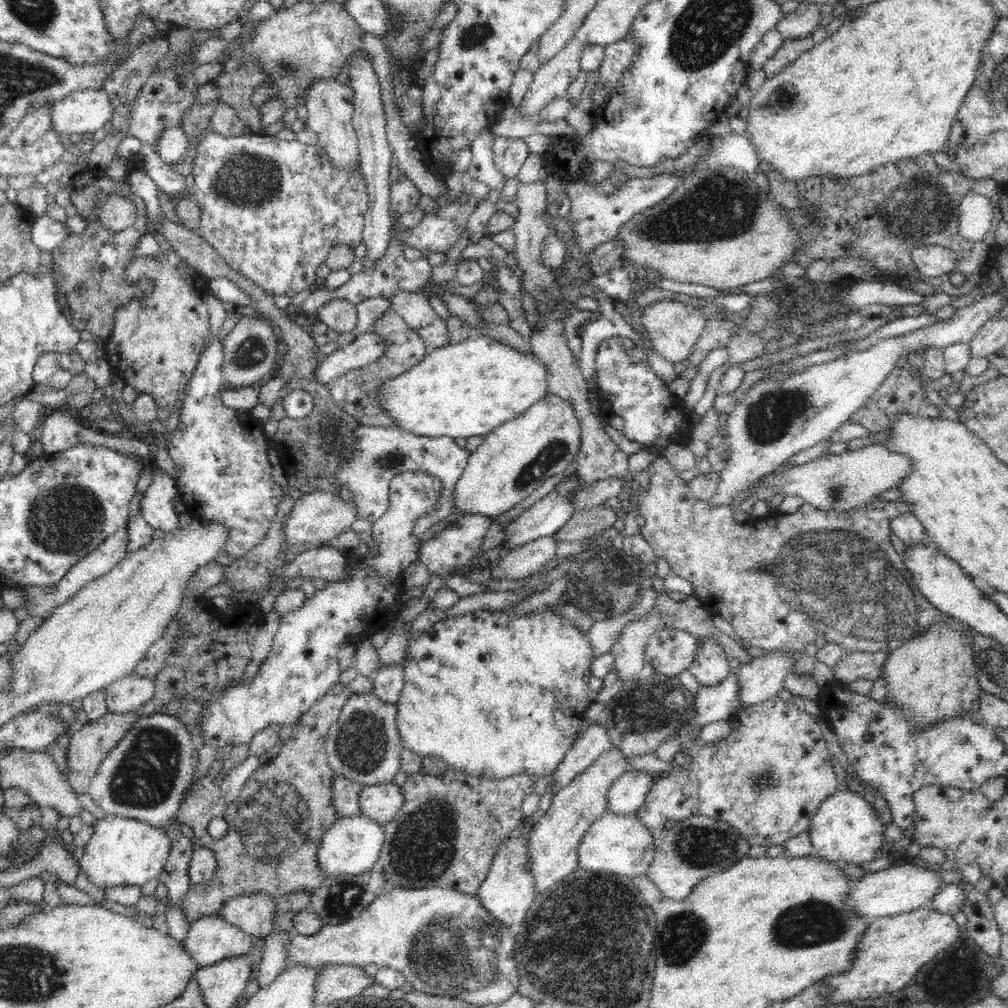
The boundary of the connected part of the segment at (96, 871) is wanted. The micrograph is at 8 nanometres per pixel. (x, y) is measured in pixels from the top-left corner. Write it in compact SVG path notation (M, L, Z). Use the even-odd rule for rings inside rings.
M104 815L94 821L94 832L85 850L79 854L77 863L79 870L86 873L88 880L102 890L120 884L141 887L157 878L164 870L170 851L171 842L162 827L134 818Z

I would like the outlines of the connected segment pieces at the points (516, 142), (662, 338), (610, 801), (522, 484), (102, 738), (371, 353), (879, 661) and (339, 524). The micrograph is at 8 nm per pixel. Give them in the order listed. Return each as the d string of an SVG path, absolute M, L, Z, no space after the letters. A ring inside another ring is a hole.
M494 134L492 156L496 168L506 179L514 178L518 174L529 153L524 138L502 137Z
M662 299L643 308L641 324L648 331L653 348L678 369L682 362L686 362L686 358L690 358L692 348L706 326L707 318L708 312L702 309L675 299Z
M632 770L618 777L606 793L607 810L616 814L633 814L644 804L648 791L660 775Z
M545 394L540 400L529 406L524 414L509 420L483 437L480 447L470 454L466 469L456 484L454 511L461 510L464 515L480 513L493 520L496 516L504 514L530 496L548 478L564 472L570 464L577 461L581 446L580 432L579 418L568 399L557 394Z
M108 711L102 718L96 722L88 722L80 727L75 727L69 734L69 738L64 742L66 749L66 774L67 781L77 794L86 794L89 792L90 782L100 762L108 756L108 753L124 738L129 728L140 718L141 711L133 711L126 714L118 714Z
M372 330L356 337L350 344L321 358L313 376L328 384L349 370L354 370L379 359L385 351L385 342Z
M878 650L878 652L852 652L841 656L833 666L834 681L842 684L856 682L858 678L875 681L883 675L883 664L892 650Z
M318 491L304 494L295 501L283 526L284 542L298 544L319 540L321 543L336 538L341 532L350 529L351 524L357 519L356 507L353 503L347 504L338 495Z

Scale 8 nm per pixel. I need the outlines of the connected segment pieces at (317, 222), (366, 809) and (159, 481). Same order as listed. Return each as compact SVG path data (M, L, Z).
M206 131L199 134L199 137L193 174L189 178L189 194L198 203L201 210L198 233L216 249L216 252L224 258L230 268L254 281L254 284L260 286L268 294L273 297L276 294L285 294L290 295L292 298L295 294L309 288L314 283L317 279L316 268L325 262L332 249L335 249L336 246L342 246L342 244L347 244L355 249L361 243L369 196L360 165L356 166L354 170L338 170L330 164L328 155L320 143L310 145L299 140L282 140L276 135L269 136L252 132L250 135L236 135L235 137L226 138L224 135L216 133L216 131Z
M393 782L372 786L363 785L359 794L361 812L382 826L396 816L403 804L401 787Z
M154 460L150 463L153 466L154 481L144 493L141 513L152 528L172 532L179 528L179 513L174 509L174 498L178 496L176 479L161 473Z

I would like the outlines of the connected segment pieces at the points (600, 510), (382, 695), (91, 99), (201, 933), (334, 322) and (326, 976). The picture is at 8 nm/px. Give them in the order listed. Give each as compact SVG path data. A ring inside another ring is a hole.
M608 504L594 506L590 510L576 511L566 524L563 524L554 534L558 541L572 542L593 537L602 530L610 528L616 522L614 511Z
M392 663L380 667L372 677L373 691L383 702L396 704L404 688L404 666Z
M102 89L76 91L50 105L52 129L66 140L88 132L98 136L113 117L113 106Z
M214 914L200 918L190 926L184 948L196 965L204 967L228 958L246 957L254 944L255 937Z
M334 299L317 308L318 321L324 322L338 333L352 332L358 322L357 308L344 299Z
M329 965L316 978L315 993L316 1005L330 1004L334 1001L347 1001L361 994L376 980L366 976L364 968L348 965Z

